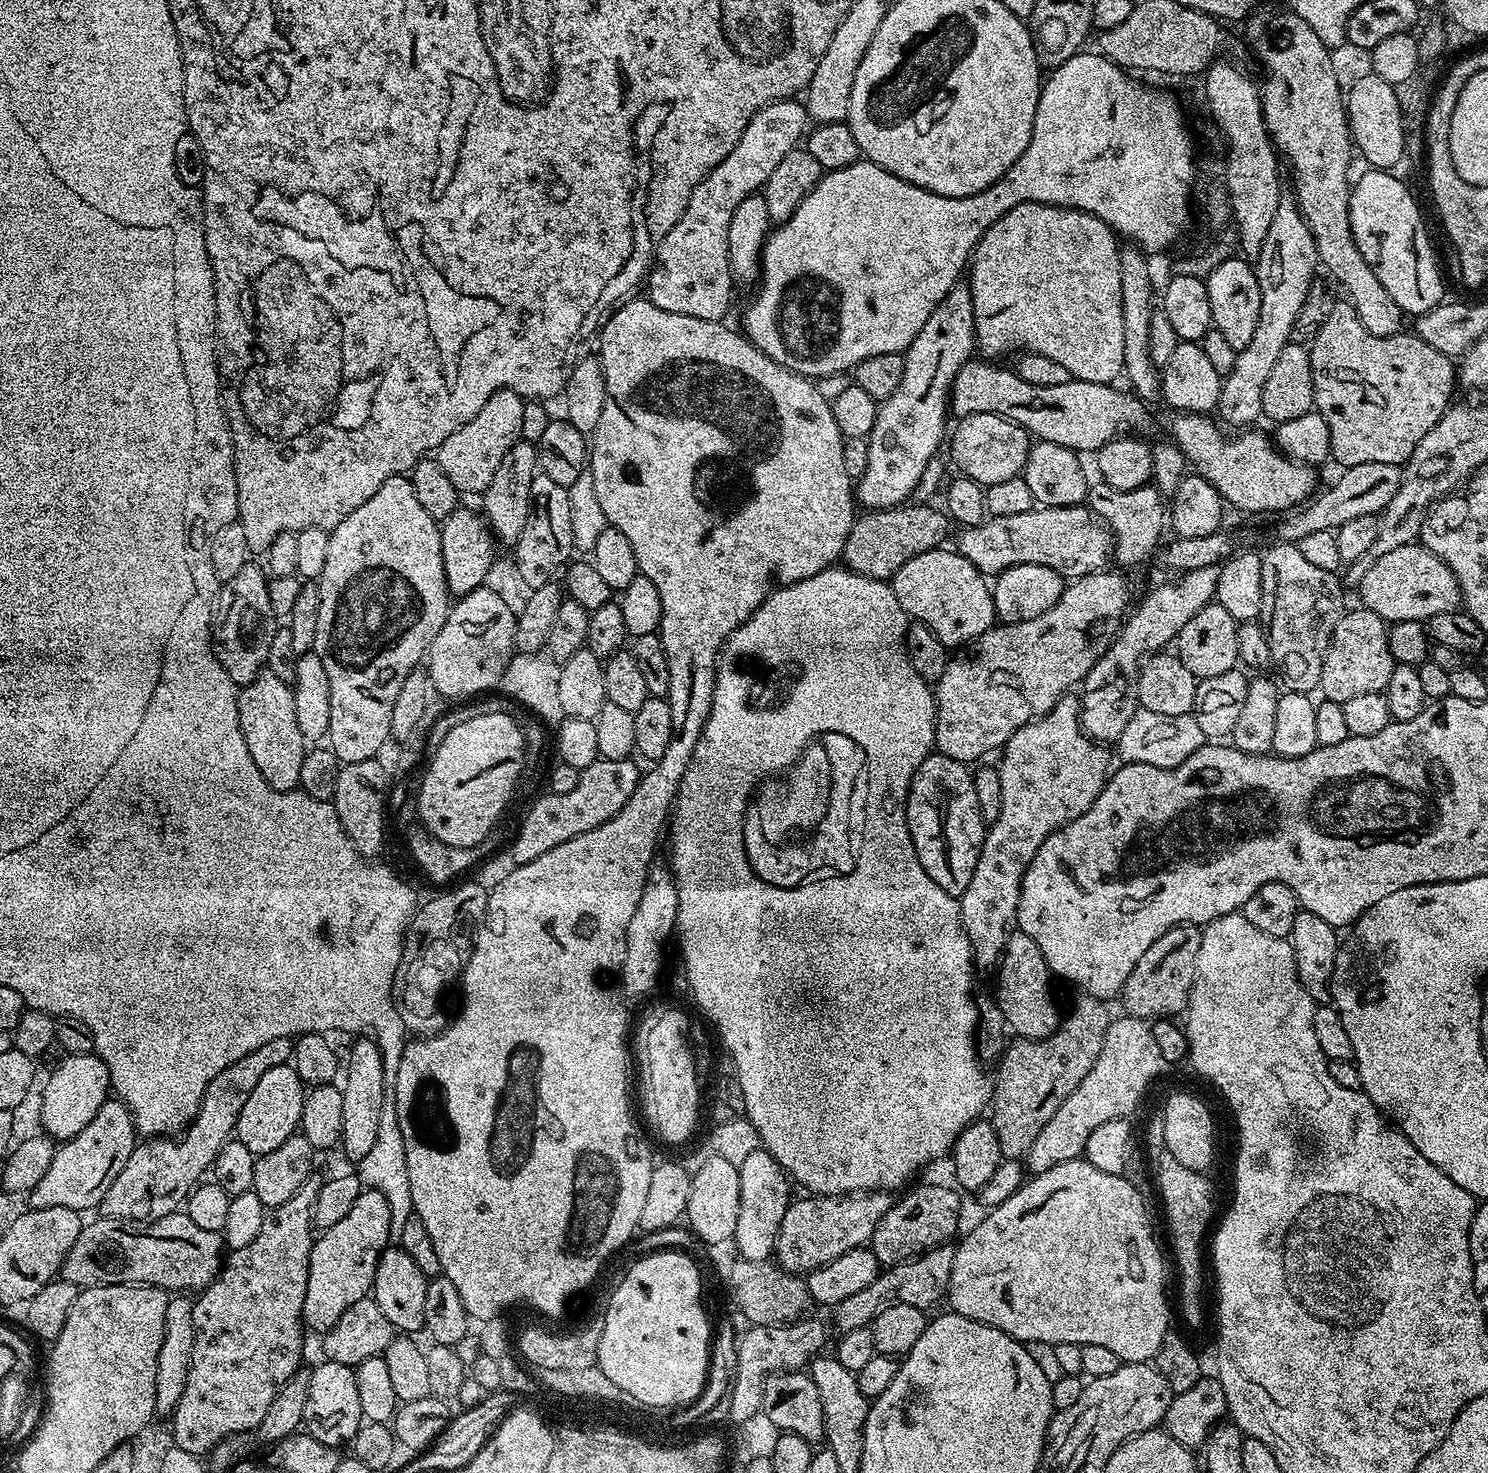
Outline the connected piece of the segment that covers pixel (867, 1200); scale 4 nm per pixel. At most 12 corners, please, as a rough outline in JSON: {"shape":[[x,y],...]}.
{"shape":[[887,1192],[793,1199],[774,1260],[810,1273],[871,1241]]}

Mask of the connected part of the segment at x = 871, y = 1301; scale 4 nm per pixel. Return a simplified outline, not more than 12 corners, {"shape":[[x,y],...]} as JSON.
{"shape":[[955,1247],[885,1267],[831,1309],[837,1333],[869,1327],[890,1306],[945,1299]]}

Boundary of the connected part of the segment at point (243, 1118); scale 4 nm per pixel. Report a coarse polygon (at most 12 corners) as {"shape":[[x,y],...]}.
{"shape":[[291,1063],[250,1090],[235,1139],[270,1154],[297,1135],[306,1086]]}

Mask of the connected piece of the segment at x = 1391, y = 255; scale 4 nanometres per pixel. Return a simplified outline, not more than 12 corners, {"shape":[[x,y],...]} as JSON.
{"shape":[[1388,170],[1351,185],[1350,230],[1398,302],[1445,299],[1412,192]]}

